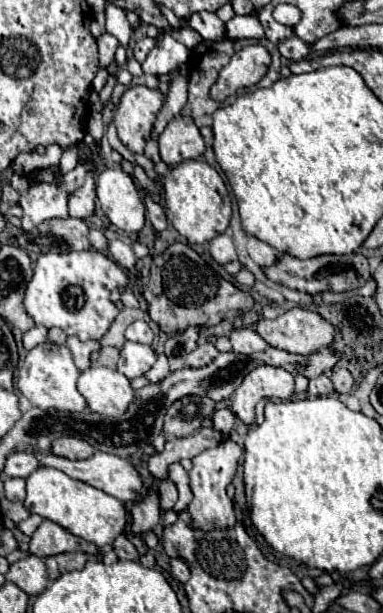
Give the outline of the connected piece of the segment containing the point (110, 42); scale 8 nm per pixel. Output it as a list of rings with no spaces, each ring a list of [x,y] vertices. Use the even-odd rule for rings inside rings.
[[[108,33],[97,39],[100,69],[108,67],[114,61],[118,44],[118,40]]]

